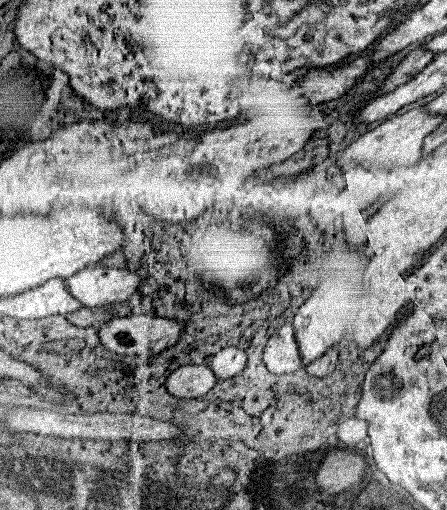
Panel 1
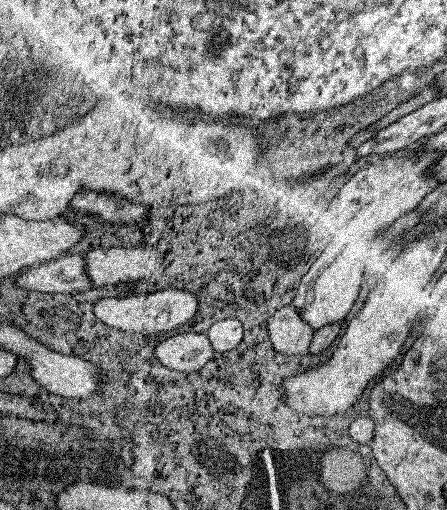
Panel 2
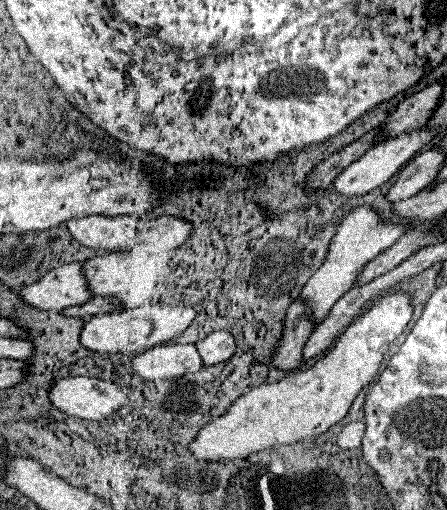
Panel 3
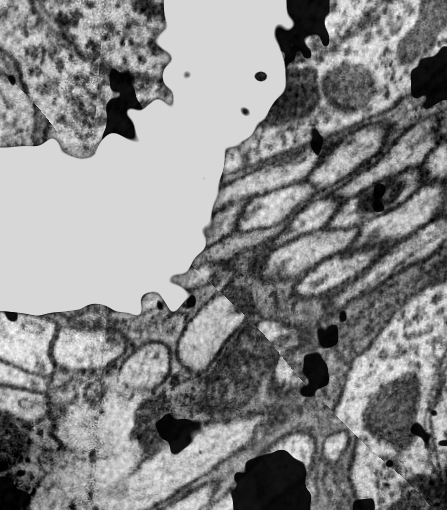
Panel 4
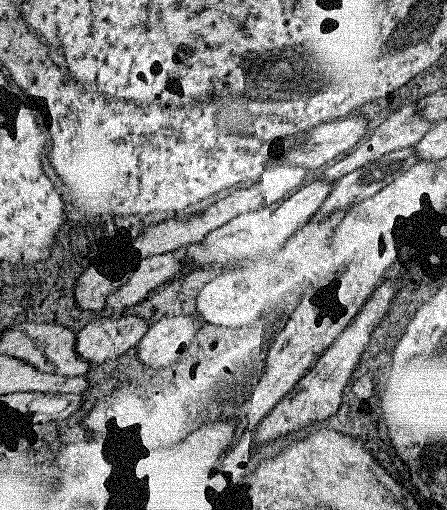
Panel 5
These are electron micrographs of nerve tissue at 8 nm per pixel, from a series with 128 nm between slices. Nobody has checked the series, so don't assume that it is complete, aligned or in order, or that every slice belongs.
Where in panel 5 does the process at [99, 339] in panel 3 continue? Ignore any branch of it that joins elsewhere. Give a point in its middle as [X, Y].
[103, 340]

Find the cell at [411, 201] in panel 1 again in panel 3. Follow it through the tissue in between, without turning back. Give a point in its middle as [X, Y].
[310, 402]

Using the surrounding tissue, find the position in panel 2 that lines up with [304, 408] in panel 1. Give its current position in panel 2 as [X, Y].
[303, 401]

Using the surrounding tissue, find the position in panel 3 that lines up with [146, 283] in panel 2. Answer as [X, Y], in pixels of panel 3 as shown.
[131, 296]

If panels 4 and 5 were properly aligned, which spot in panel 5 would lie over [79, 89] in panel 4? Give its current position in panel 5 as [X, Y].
[86, 116]

